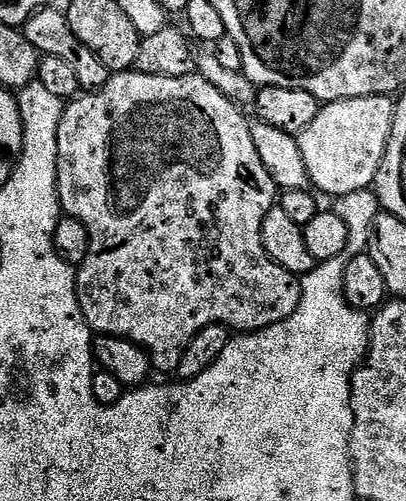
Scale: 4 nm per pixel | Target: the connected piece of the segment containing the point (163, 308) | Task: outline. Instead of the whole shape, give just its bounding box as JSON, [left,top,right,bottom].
[58,72,301,356]

